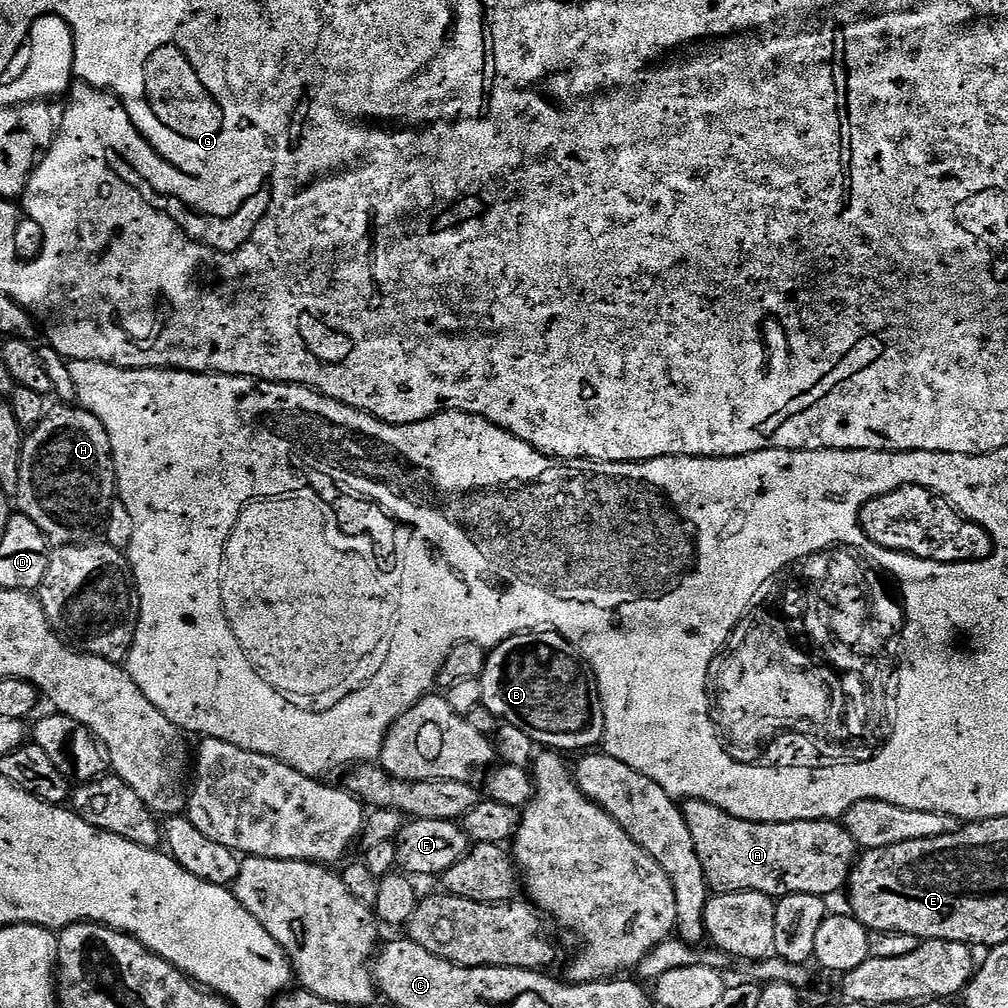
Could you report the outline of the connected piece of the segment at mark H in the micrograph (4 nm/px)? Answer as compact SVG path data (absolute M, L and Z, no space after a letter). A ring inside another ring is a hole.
M53 407L44 421L24 437L20 482L14 493L14 504L21 513L37 524L53 545L87 544L101 535L109 510L117 503L116 460L112 456L112 443L106 426L85 408Z

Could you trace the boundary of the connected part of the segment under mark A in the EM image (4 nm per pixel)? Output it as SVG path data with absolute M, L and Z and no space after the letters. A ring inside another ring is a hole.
M685 800L682 804L686 824L694 837L702 870L706 870L709 889L713 893L761 892L773 898L794 894L814 894L832 898L836 891L847 885L852 866L858 859L854 838L844 829L843 823L834 820L803 820L785 824L751 824L726 814L718 806L705 800Z

